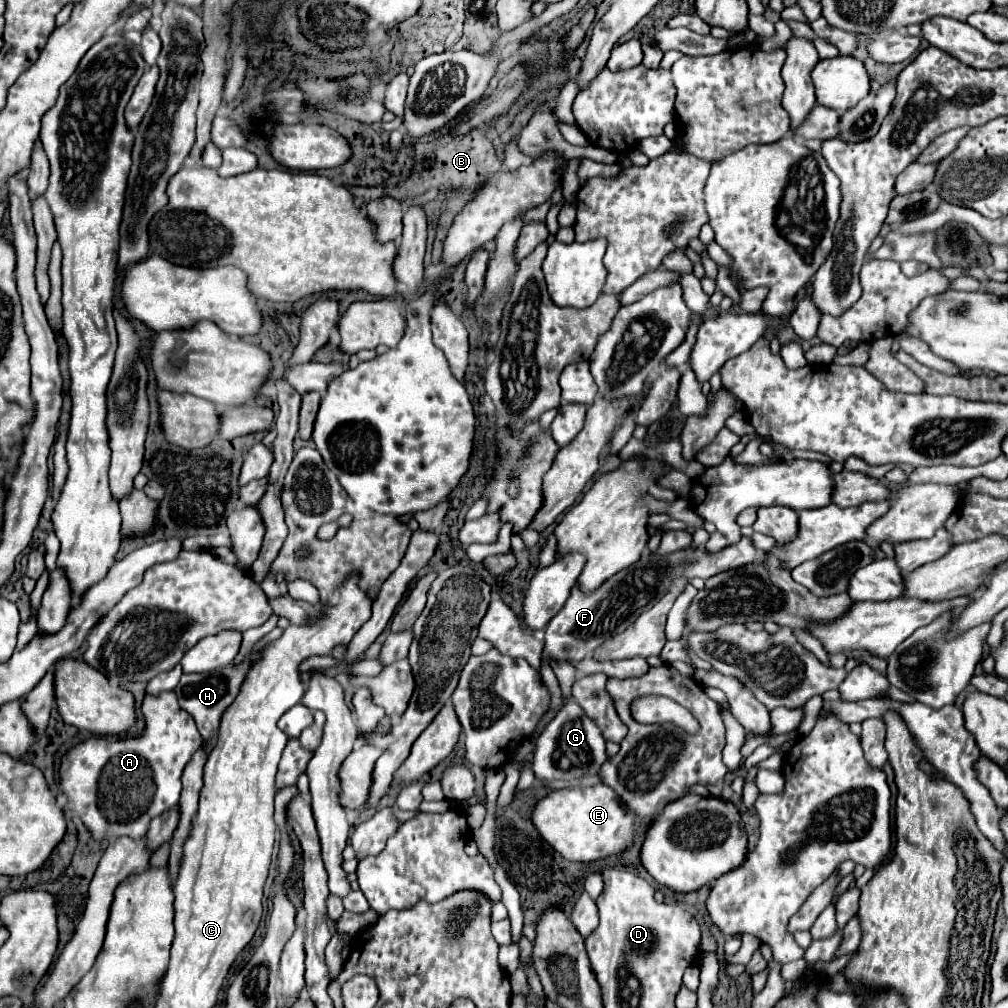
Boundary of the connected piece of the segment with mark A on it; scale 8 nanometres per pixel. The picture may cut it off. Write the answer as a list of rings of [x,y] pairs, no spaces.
[[[173,691],[145,697],[141,703],[145,729],[135,737],[89,737],[73,745],[61,759],[59,779],[69,809],[75,809],[95,841],[131,837],[143,839],[149,821],[179,803],[181,775],[203,739],[191,715],[177,703]]]

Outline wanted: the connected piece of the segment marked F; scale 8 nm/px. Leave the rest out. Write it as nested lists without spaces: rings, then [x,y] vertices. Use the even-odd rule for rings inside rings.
[[[743,537],[739,543],[729,545],[717,553],[709,553],[705,549],[691,549],[691,547],[685,551],[679,551],[679,553],[665,555],[665,557],[659,557],[653,553],[643,553],[635,565],[631,565],[629,569],[619,571],[617,575],[607,579],[591,595],[583,595],[577,587],[573,587],[567,603],[549,621],[549,625],[545,629],[545,637],[543,637],[545,645],[543,645],[541,659],[545,663],[583,661],[589,655],[589,651],[593,653],[593,649],[597,649],[607,639],[607,631],[609,631],[609,635],[623,633],[631,623],[635,623],[635,619],[643,611],[651,609],[659,601],[659,597],[663,597],[667,593],[667,589],[675,577],[685,575],[687,579],[693,579],[693,577],[709,579],[721,571],[737,569],[741,565],[755,563],[755,561],[757,563],[765,561],[765,553],[757,551],[753,547],[751,539],[747,539],[747,537]]]

